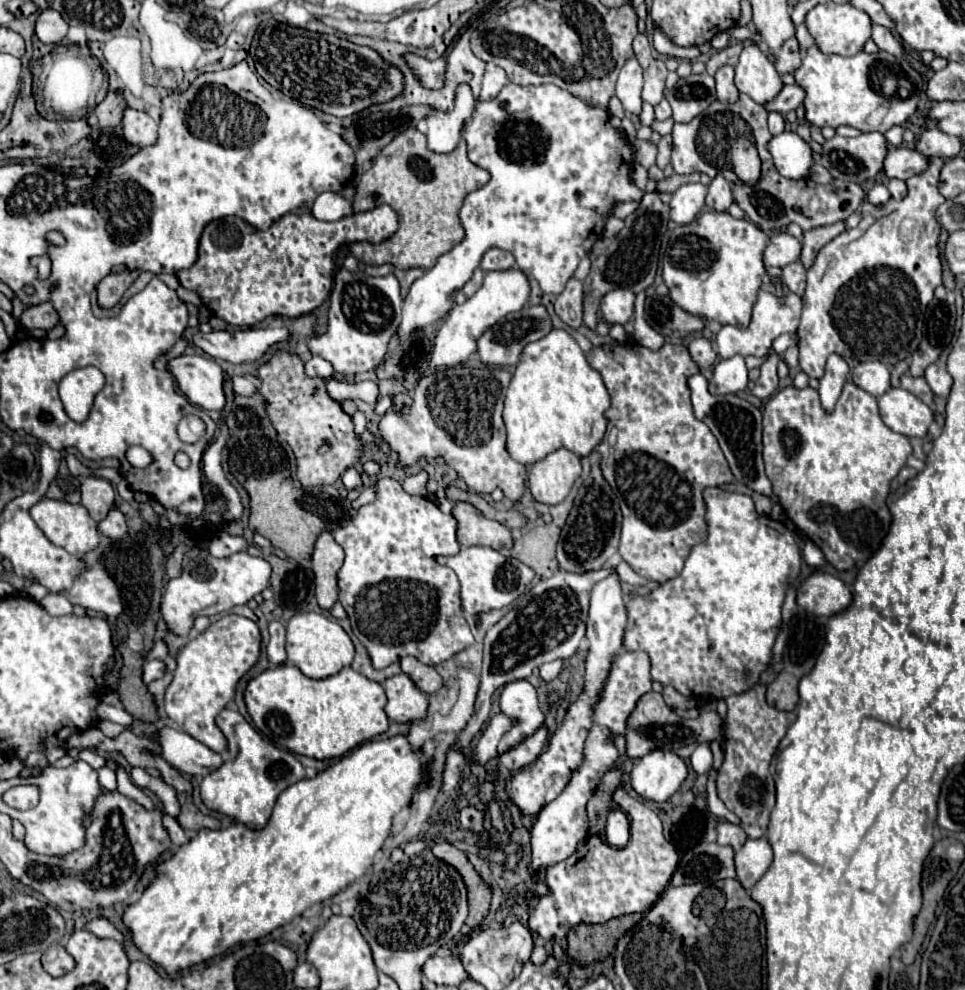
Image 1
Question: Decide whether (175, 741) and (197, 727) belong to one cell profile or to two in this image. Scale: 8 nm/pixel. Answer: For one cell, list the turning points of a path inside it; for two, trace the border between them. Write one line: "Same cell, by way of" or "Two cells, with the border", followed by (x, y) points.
Two cells, with the border (173, 725), (201, 742), (201, 744), (205, 744), (213, 752), (224, 755)

